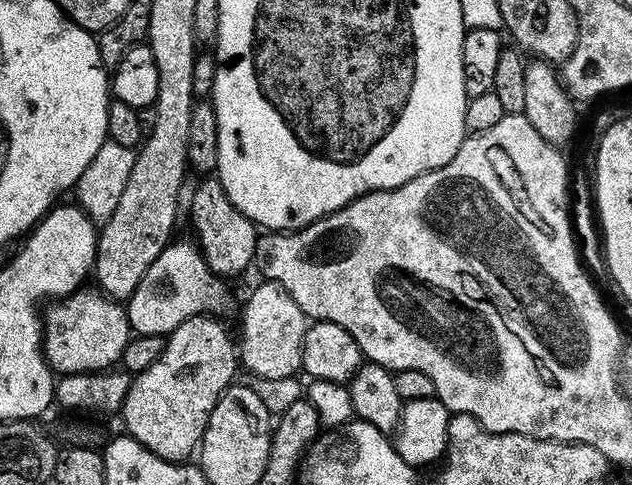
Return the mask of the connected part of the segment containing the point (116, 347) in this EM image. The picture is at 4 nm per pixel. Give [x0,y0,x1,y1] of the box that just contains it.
[42,287,130,374]

